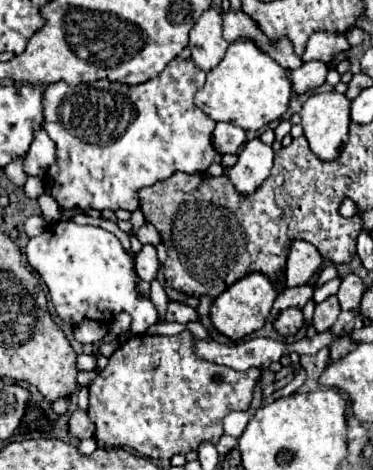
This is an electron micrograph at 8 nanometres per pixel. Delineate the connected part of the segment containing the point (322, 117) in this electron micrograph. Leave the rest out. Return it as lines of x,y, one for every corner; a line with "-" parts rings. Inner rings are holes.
336,90
330,92
322,92
322,94
312,94
302,110
302,128
304,128
304,136
310,142
312,152
320,158
320,160
334,160
342,148
342,144
348,140
348,126
350,126
350,100
344,94
338,94

